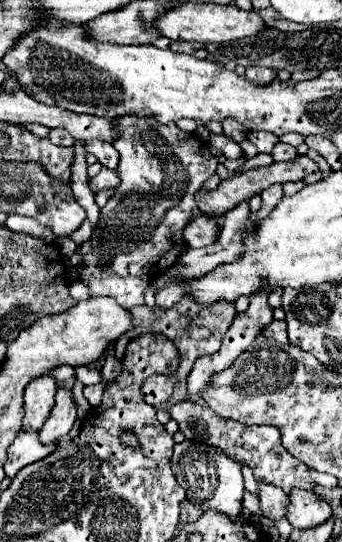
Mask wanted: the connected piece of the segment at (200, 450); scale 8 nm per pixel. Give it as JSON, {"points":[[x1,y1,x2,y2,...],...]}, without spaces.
{"points":[[185,439,183,443,177,443,171,457,171,469,179,481,181,487,187,491,187,499,201,509,217,509,227,513,231,519,235,519,241,511,241,499,243,499,243,475,241,475,241,463,221,451,213,445,203,445,195,439]]}

